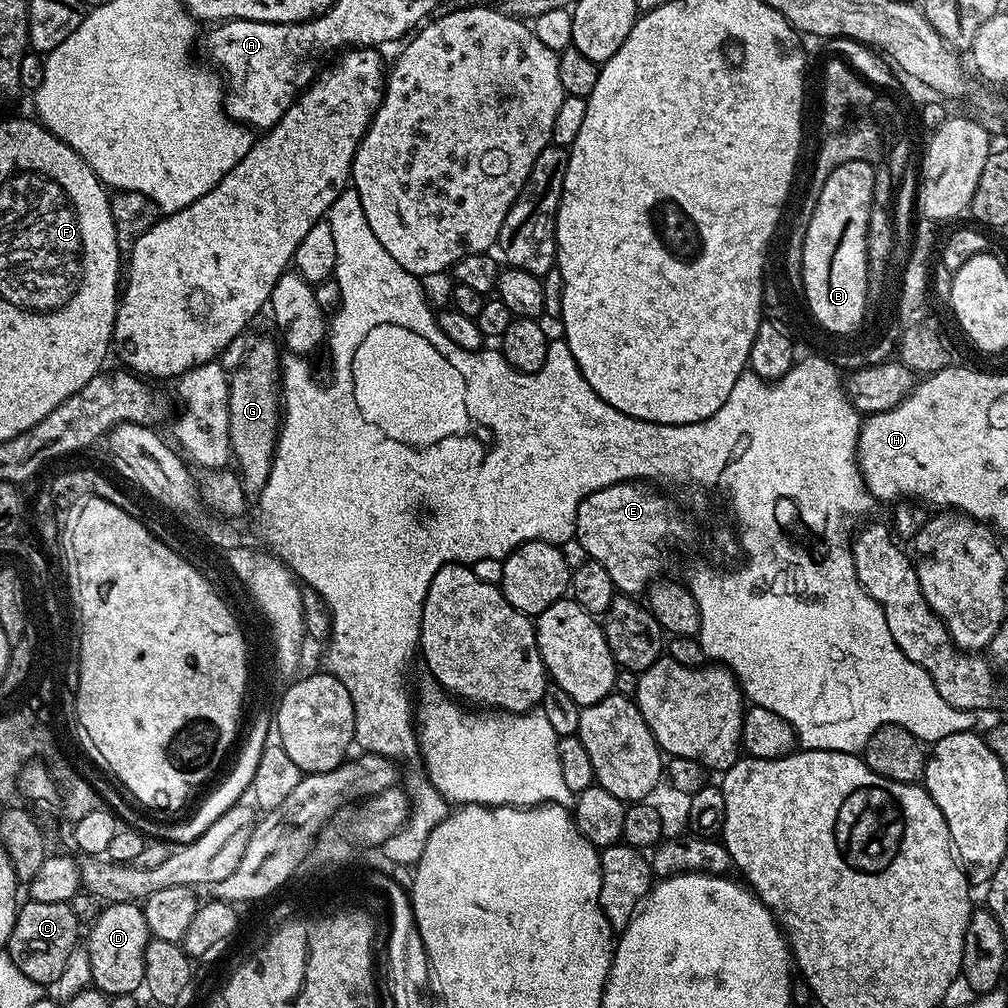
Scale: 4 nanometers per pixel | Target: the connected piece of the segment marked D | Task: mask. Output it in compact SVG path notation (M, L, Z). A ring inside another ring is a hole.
M118 900L101 907L99 916L91 921L86 932L86 949L90 960L91 983L111 998L128 993L139 993L145 983L144 955L149 942L148 927L143 907L131 900Z

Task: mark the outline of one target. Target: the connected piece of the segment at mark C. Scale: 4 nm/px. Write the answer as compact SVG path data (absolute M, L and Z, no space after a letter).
M29 899L27 903L19 905L14 922L14 934L10 934L6 950L10 958L14 958L22 974L34 978L34 982L52 986L65 969L67 958L78 946L79 940L76 939L79 936L81 939L82 922L74 914L71 903L38 902L33 899Z

